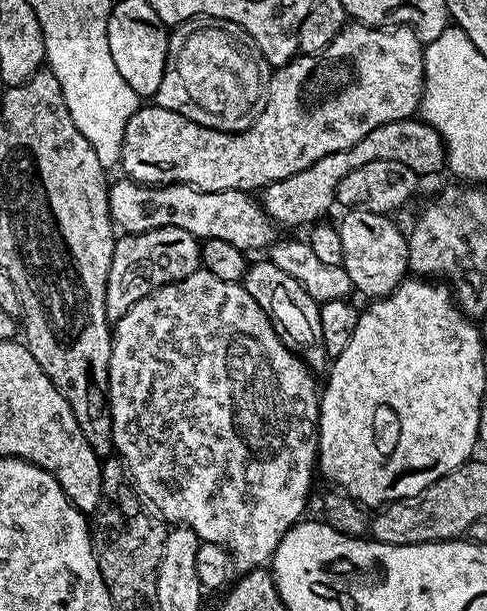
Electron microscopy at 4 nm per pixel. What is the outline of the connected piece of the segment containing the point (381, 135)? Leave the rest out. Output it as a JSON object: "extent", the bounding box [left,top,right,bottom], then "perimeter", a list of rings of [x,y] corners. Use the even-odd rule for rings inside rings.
{"extent":[260,119,446,227],"perimeter":[[[397,119],[391,123],[380,125],[368,133],[368,137],[360,137],[356,145],[346,151],[328,153],[328,157],[320,157],[308,169],[300,169],[300,173],[292,173],[292,177],[278,179],[261,188],[260,202],[263,211],[275,224],[286,227],[302,227],[313,225],[323,218],[322,215],[330,206],[335,206],[338,198],[338,183],[352,169],[360,169],[360,165],[368,165],[368,161],[397,161],[412,169],[420,177],[426,177],[445,168],[446,150],[442,138],[431,126],[421,119]]]}

